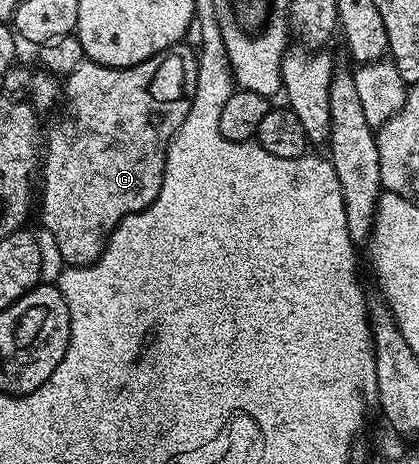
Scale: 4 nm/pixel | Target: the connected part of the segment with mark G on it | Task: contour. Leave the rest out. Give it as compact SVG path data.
M177 45L174 47L168 47L164 51L159 51L154 57L150 57L146 61L142 61L138 65L134 65L133 67L103 67L100 63L94 63L91 61L85 61L78 65L78 69L74 69L69 73L62 83L62 102L59 104L60 107L60 119L56 119L52 123L52 128L48 131L48 152L43 152L42 155L42 171L44 167L44 192L41 195L38 195L38 203L40 199L40 219L44 222L44 227L48 230L48 235L52 238L52 243L56 246L56 251L61 255L65 260L63 261L67 266L70 267L85 267L87 263L93 263L97 257L104 251L104 245L107 243L108 238L112 235L112 230L120 224L120 222L125 219L128 215L133 215L134 213L138 213L139 211L144 211L147 209L152 202L154 201L154 197L158 197L158 189L162 189L162 177L164 176L164 153L168 150L168 142L174 137L174 133L178 129L178 125L182 125L182 121L186 121L186 113L190 113L190 99L193 93L196 92L196 57L197 52L195 50L192 51L188 47L184 47L185 45Z

